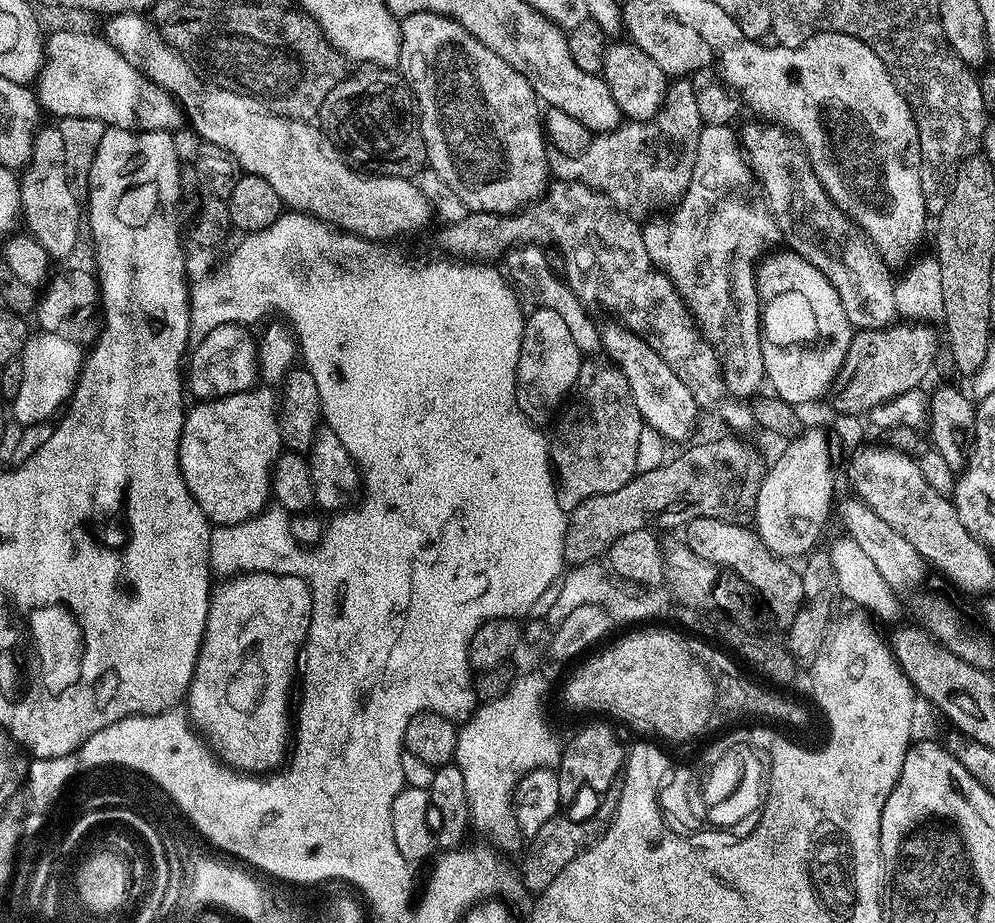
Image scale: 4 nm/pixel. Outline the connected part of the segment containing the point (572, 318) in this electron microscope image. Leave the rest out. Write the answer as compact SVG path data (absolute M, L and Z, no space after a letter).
M528 244L524 248L516 248L508 253L506 257L506 276L509 281L521 293L525 292L536 308L545 308L546 310L554 310L554 314L559 314L566 322L566 327L570 329L570 334L574 338L574 346L578 346L581 353L592 354L588 352L597 351L600 348L600 328L598 324L588 317L585 301L574 294L574 290L568 285L565 277L556 277L550 271L550 267L546 264L546 254L543 247Z

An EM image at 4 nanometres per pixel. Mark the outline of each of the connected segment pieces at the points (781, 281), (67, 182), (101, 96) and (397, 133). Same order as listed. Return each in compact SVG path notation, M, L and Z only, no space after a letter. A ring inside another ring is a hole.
M783 251L776 252L773 256L765 255L756 270L756 289L761 298L767 298L760 310L760 345L764 375L767 383L772 383L771 391L786 403L801 406L818 399L831 386L832 379L835 376L837 379L844 365L854 329L846 318L846 310L842 310L842 298L838 298L838 290L834 290L826 274L822 274L822 270L818 270L795 252Z
M41 127L32 147L32 158L23 169L20 181L20 205L23 221L29 224L31 235L48 251L53 261L64 260L76 248L80 224L82 228L82 204L76 199L72 181L66 166L66 149L59 127Z
M56 32L47 37L46 61L38 77L34 91L45 113L53 112L56 118L77 116L98 118L113 128L140 129L146 132L173 130L185 123L186 116L176 97L140 72L112 45L111 39L91 36L88 32Z
M375 66L365 67L364 72L345 75L344 80L326 94L318 117L319 127L328 141L351 162L357 169L377 176L415 177L417 172L424 171L428 155L420 129L420 113L412 89L402 79L401 73Z

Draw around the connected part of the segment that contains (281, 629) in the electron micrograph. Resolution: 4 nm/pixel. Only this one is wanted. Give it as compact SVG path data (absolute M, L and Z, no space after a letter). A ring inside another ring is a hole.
M242 572L221 579L212 589L206 630L188 687L186 712L208 748L229 768L241 774L268 774L285 763L284 751L290 748L290 722L288 726L287 718L280 712L264 712L264 676L268 676L272 684L288 684L295 672L297 675L311 617L312 590L309 581L297 576Z

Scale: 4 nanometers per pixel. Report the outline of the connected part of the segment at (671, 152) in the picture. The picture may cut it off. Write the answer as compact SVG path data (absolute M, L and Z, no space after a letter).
M676 78L669 83L668 93L664 95L664 105L660 108L659 114L652 120L645 120L643 122L624 122L613 132L601 132L593 135L590 146L586 146L586 150L582 150L582 154L578 154L577 156L567 156L566 154L562 154L562 150L549 147L548 171L555 179L570 180L574 184L584 184L596 192L601 192L603 196L607 196L609 202L611 202L614 207L619 208L621 212L637 214L636 212L656 212L659 208L669 207L668 209L671 209L673 206L679 205L685 194L688 193L688 187L692 181L692 175L694 174L694 162L698 158L698 138L702 134L704 127L706 127L706 125L699 114L698 102L695 98L695 89L692 86L691 79Z

